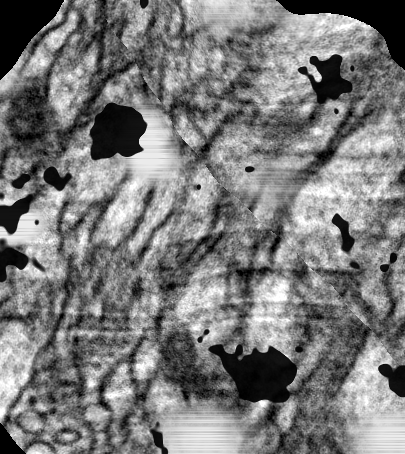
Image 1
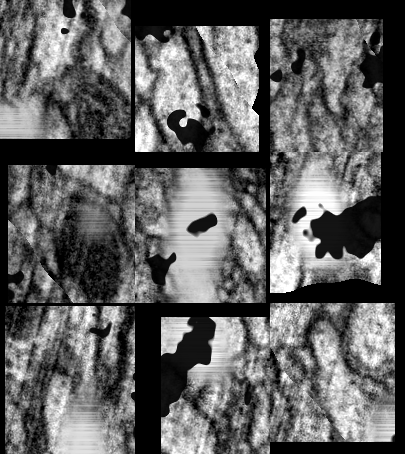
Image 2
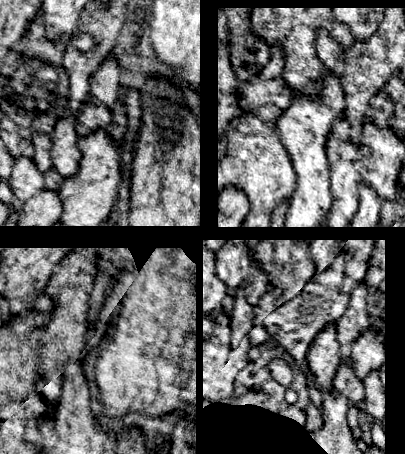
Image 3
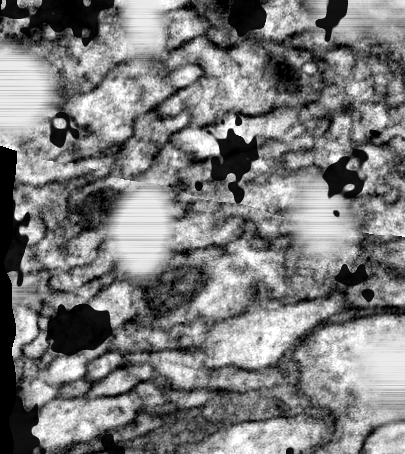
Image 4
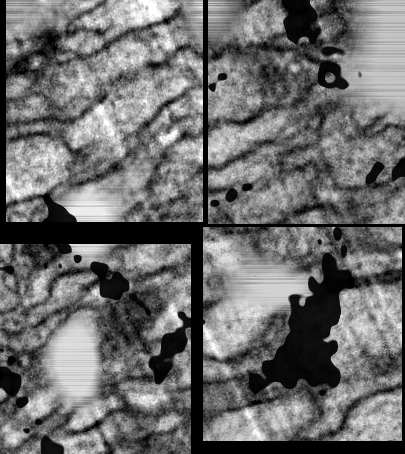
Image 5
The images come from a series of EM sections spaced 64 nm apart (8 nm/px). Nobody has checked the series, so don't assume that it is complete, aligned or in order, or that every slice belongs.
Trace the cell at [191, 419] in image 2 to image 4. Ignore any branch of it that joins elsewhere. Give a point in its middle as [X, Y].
[111, 112]

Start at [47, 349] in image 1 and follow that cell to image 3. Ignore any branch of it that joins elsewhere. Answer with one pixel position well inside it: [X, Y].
[260, 335]

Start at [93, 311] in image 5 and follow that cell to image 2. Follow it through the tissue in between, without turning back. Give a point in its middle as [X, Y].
[56, 133]

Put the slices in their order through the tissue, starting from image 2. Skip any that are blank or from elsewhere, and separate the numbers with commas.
2, 3, 1, 5, 4

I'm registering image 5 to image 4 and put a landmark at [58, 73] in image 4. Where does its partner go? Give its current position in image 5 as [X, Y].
[46, 102]

